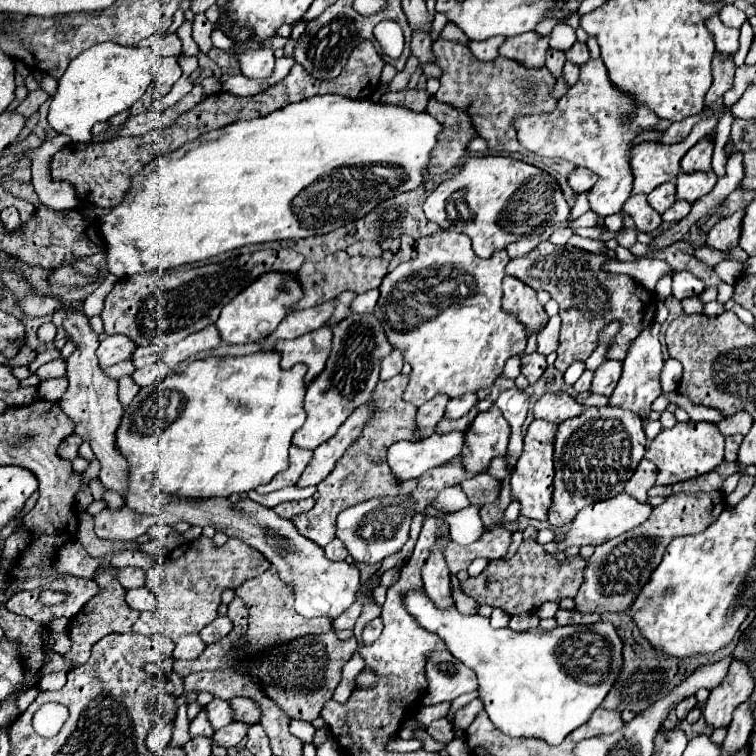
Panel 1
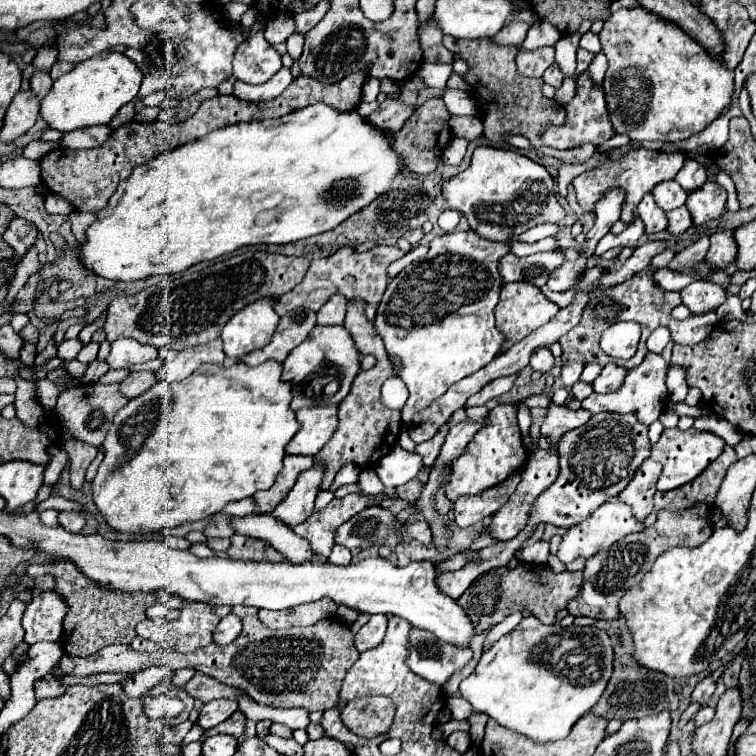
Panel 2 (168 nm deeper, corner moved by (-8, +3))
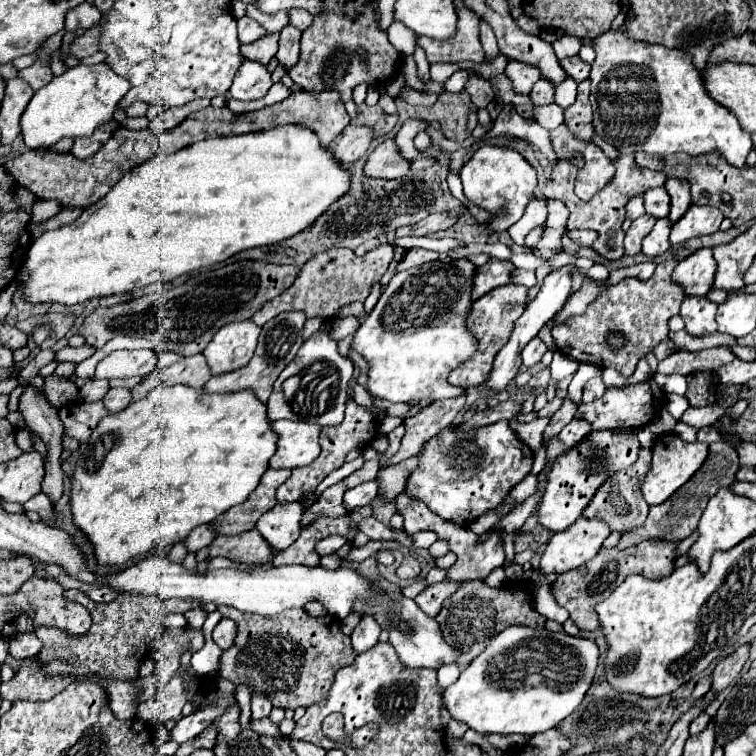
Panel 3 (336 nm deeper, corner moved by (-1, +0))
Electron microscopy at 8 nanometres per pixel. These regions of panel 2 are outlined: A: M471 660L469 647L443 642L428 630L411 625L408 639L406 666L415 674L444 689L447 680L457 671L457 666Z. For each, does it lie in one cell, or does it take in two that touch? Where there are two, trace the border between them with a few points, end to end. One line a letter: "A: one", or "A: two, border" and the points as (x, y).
A: one

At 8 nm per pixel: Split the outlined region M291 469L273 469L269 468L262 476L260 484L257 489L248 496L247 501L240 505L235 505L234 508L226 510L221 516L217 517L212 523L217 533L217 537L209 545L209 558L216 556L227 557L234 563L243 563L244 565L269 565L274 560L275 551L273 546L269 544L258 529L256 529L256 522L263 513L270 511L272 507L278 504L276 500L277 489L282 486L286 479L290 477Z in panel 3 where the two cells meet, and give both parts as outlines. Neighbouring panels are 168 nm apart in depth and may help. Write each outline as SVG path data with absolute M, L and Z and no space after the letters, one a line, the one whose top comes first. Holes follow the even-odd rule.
M269 468L262 476L257 489L248 496L247 501L226 510L212 523L217 535L240 535L256 528L256 522L263 513L278 504L277 489L290 477L291 469Z
M254 528L240 535L217 535L209 545L209 558L227 557L234 563L244 565L269 565L275 551L258 529Z

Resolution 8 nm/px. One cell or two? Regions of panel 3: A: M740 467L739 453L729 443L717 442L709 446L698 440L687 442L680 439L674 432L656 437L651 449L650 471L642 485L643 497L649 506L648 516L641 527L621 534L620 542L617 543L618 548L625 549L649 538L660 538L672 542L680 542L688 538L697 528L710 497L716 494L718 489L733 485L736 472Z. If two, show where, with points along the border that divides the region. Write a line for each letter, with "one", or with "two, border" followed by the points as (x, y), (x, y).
A: two, border (709, 446), (707, 457), (691, 477), (668, 498), (649, 506)

